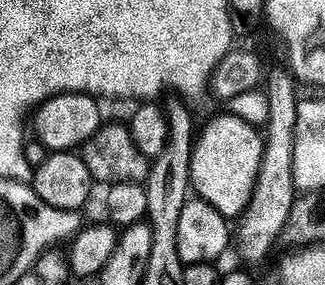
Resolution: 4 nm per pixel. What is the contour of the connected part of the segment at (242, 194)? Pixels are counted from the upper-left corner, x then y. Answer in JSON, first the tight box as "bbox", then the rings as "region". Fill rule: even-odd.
{"bbox":[192,114,265,221],"region":[[[239,114],[220,115],[213,123],[203,124],[192,158],[192,185],[195,194],[229,221],[241,218],[248,208],[259,181],[263,164],[265,140]]]}

